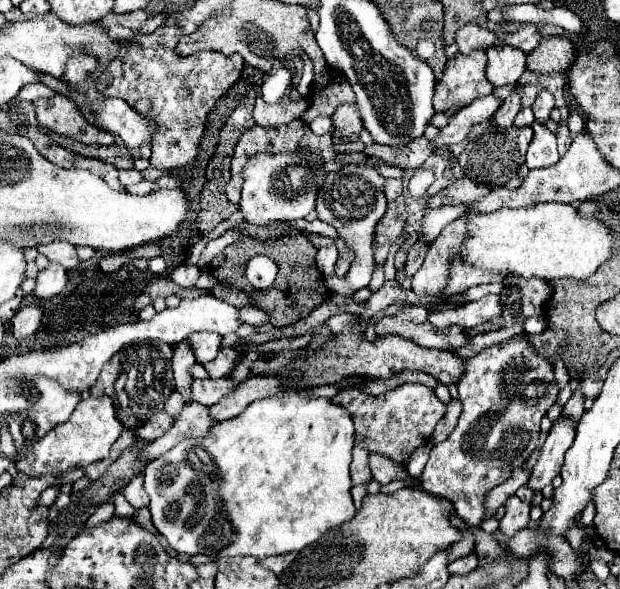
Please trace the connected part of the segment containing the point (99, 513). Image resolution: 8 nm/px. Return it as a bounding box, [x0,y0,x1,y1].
[85,495,115,525]

